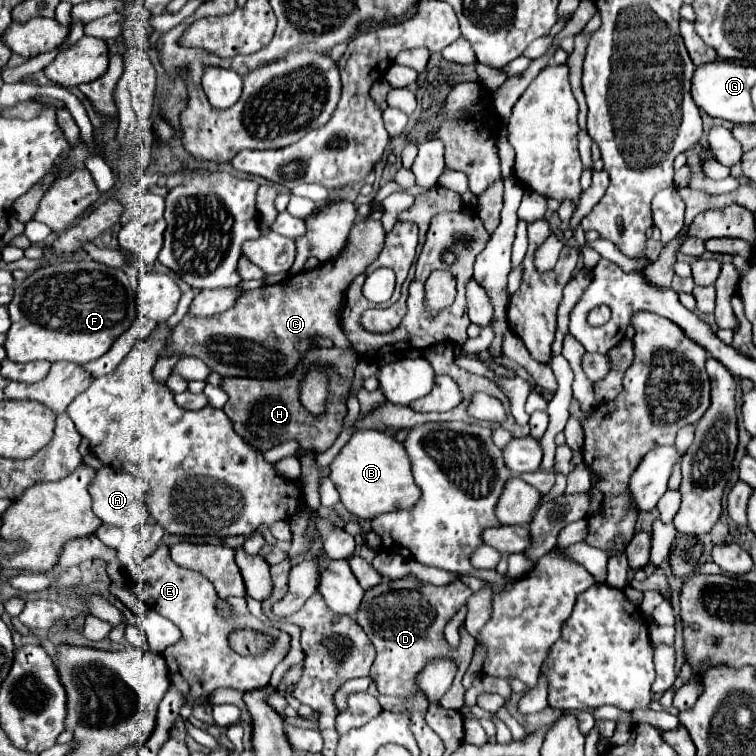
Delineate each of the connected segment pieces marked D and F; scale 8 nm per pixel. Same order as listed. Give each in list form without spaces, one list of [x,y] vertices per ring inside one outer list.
[[[416,575],[402,577],[396,581],[382,581],[380,585],[366,589],[364,601],[356,611],[356,623],[366,631],[368,639],[376,647],[376,661],[370,669],[372,679],[378,687],[380,695],[402,695],[408,697],[416,691],[414,677],[424,667],[424,663],[432,657],[450,657],[458,663],[458,673],[452,687],[442,697],[444,709],[462,709],[464,705],[464,685],[462,677],[470,665],[476,639],[466,631],[464,623],[460,625],[460,643],[452,647],[446,637],[444,629],[452,621],[452,617],[460,611],[472,591],[460,583],[452,581],[448,585],[432,585],[420,581]]]
[[[92,259],[64,261],[40,267],[30,273],[8,305],[12,327],[6,333],[8,359],[30,361],[70,361],[88,363],[110,351],[112,343],[138,319],[136,293],[122,269],[96,263]]]

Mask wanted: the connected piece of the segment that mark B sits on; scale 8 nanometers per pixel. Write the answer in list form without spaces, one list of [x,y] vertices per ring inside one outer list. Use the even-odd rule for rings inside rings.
[[[376,429],[352,433],[350,441],[330,463],[330,481],[340,493],[344,507],[362,519],[372,519],[380,513],[396,509],[408,509],[420,497],[420,489],[414,485],[402,443],[398,443],[392,435]]]

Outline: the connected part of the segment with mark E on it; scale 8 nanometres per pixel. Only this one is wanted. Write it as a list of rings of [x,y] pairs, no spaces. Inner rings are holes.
[[[160,545],[154,555],[144,559],[140,565],[132,565],[126,569],[129,577],[128,585],[136,584],[135,592],[140,593],[140,599],[148,609],[156,609],[156,613],[168,617],[180,631],[182,639],[176,645],[164,649],[162,657],[166,659],[166,669],[170,683],[182,693],[184,703],[210,703],[210,697],[216,689],[236,689],[236,691],[252,691],[268,685],[274,667],[286,657],[290,649],[292,637],[274,627],[266,627],[262,621],[256,621],[248,611],[246,601],[240,597],[228,597],[228,605],[232,607],[232,615],[220,615],[216,603],[220,601],[214,585],[196,571],[178,567],[168,553],[166,545]],[[234,629],[258,629],[264,633],[272,633],[276,637],[276,647],[258,657],[242,657],[234,653],[226,637]]]

